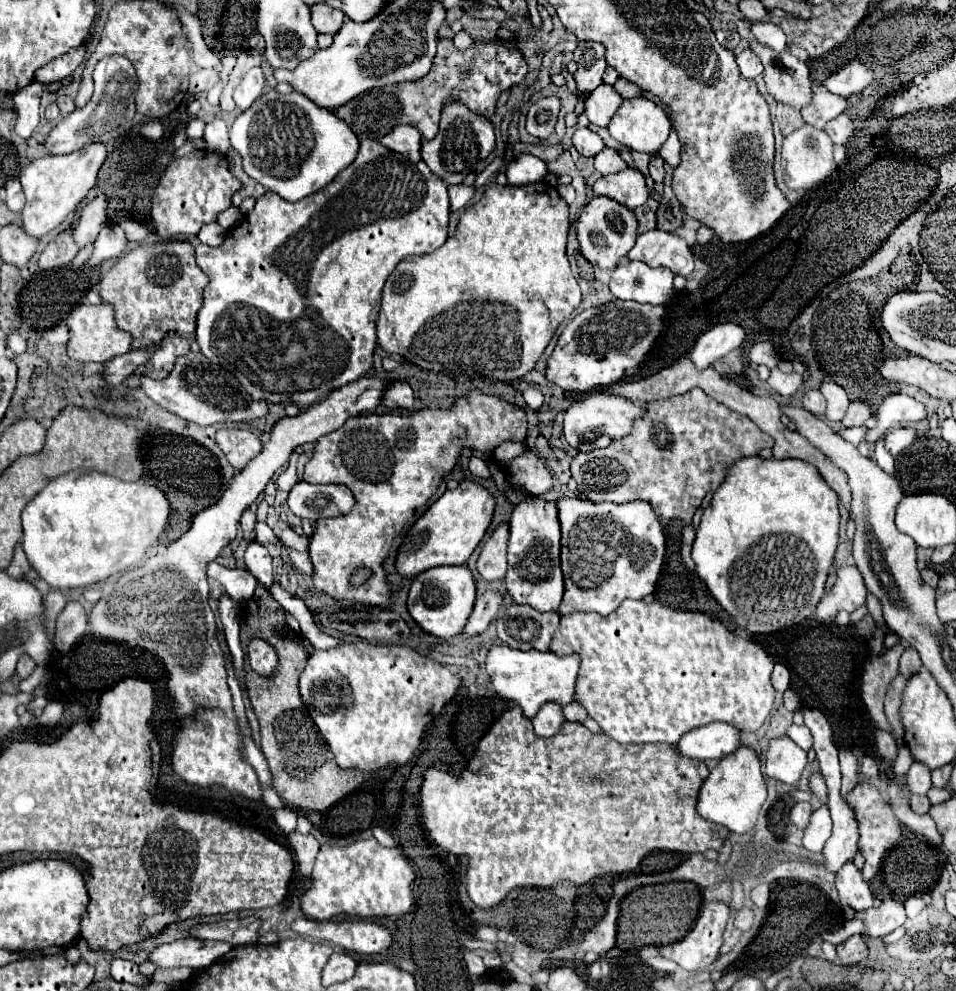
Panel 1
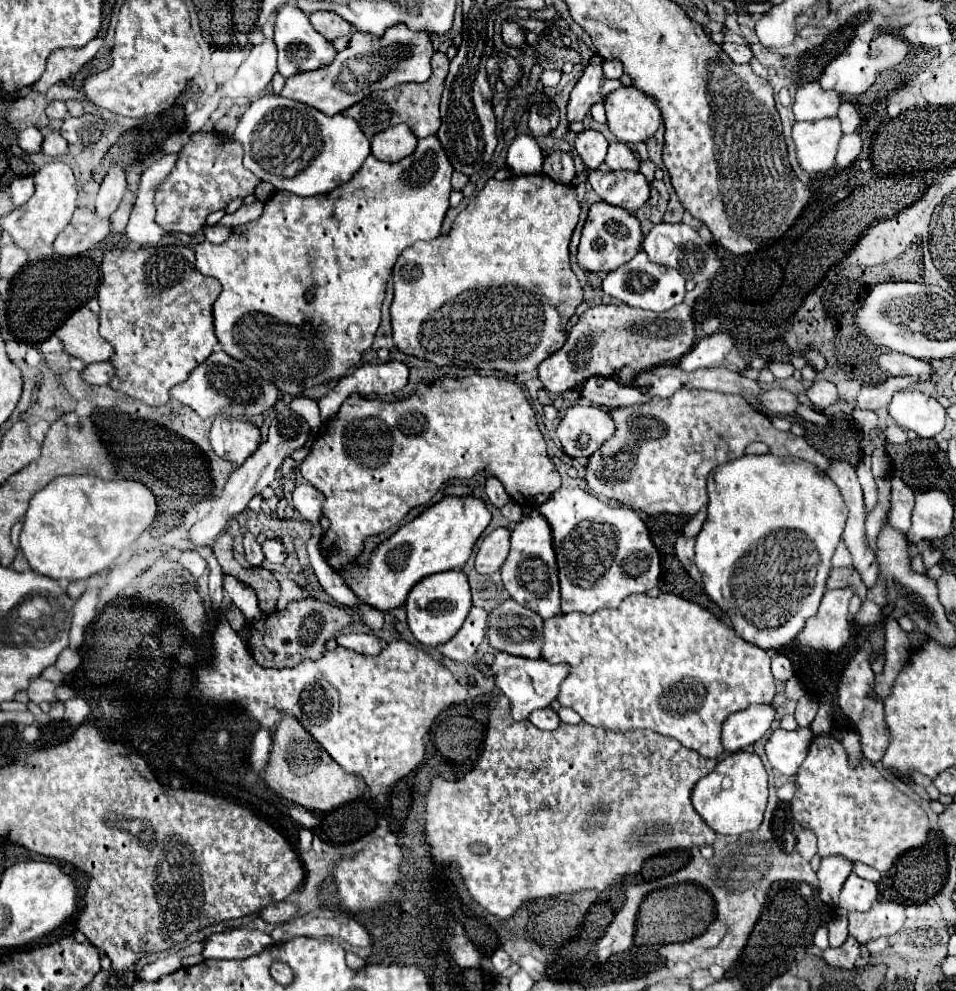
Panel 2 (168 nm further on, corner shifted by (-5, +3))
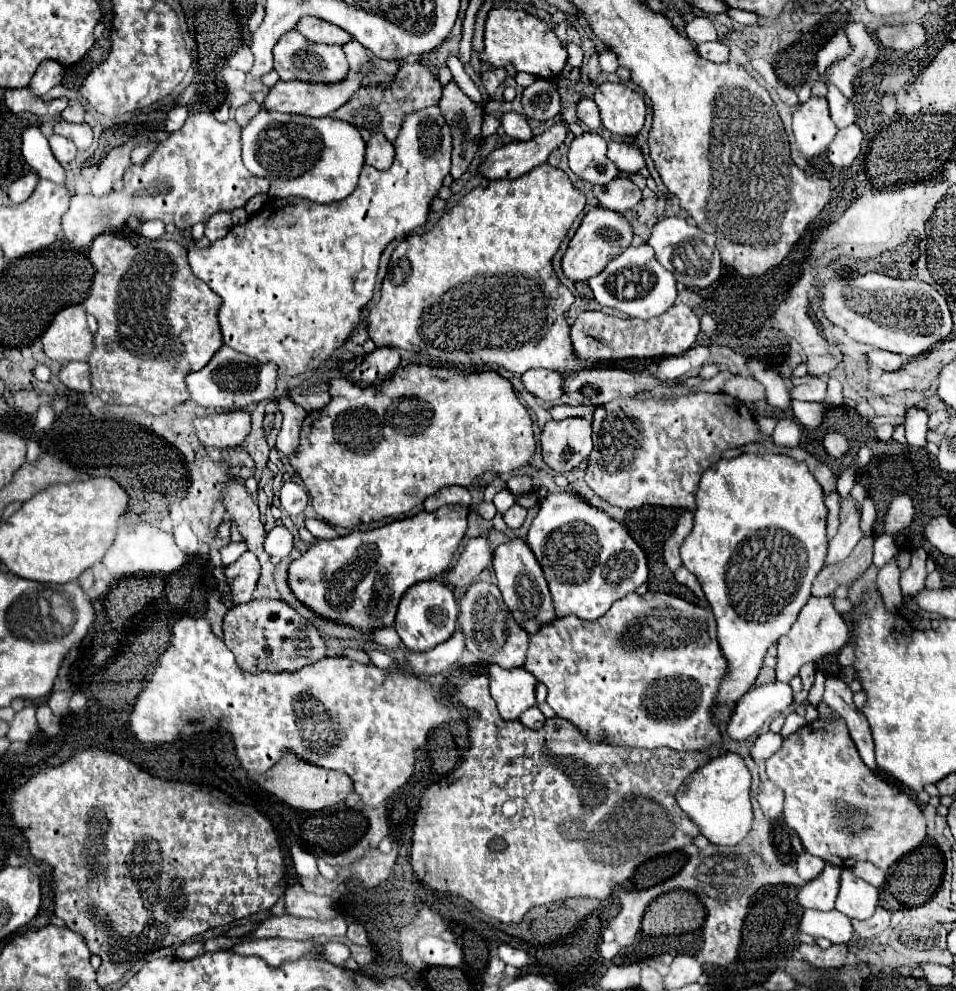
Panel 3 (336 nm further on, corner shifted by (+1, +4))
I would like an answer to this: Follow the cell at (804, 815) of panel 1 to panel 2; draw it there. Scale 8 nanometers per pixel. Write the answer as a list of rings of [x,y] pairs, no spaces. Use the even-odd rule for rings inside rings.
[[[798,827],[796,829],[796,849],[810,861],[812,855],[816,853],[816,835],[812,835],[810,827]]]

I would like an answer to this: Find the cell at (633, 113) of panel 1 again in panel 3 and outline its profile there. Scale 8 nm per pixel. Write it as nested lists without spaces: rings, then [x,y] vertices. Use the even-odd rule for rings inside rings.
[[[604,82],[596,88],[594,102],[600,108],[604,128],[608,128],[612,134],[636,136],[642,130],[646,104],[630,86]]]

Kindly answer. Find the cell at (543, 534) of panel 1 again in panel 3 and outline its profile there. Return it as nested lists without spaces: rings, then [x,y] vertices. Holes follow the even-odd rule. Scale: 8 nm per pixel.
[[[510,540],[506,544],[500,544],[494,550],[492,562],[494,562],[494,572],[496,572],[496,580],[498,580],[502,598],[506,602],[506,606],[510,608],[510,612],[514,614],[514,620],[518,622],[518,626],[522,626],[528,634],[534,634],[544,624],[548,624],[556,618],[554,606],[552,606],[552,596],[550,596],[548,584],[544,580],[544,574],[536,562],[532,550],[528,548],[528,544],[524,540]]]

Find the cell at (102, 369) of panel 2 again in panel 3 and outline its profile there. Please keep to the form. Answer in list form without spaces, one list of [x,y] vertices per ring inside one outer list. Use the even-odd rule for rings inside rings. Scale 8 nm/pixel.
[[[68,362],[66,366],[60,368],[58,378],[70,390],[78,390],[78,392],[90,390],[90,370],[86,362]]]

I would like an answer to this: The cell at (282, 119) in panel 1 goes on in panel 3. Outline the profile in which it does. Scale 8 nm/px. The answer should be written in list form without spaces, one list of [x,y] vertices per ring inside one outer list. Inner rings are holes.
[[[262,108],[250,120],[250,124],[242,128],[242,160],[254,176],[270,178],[272,184],[268,196],[272,198],[300,196],[312,202],[336,202],[346,198],[346,194],[350,194],[350,190],[354,190],[358,184],[358,176],[364,166],[364,140],[352,124],[336,120],[332,116],[306,118],[282,112],[276,114]]]

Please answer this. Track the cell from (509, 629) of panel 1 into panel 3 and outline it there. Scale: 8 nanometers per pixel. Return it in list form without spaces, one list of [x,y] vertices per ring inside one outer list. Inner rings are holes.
[[[474,582],[468,586],[464,598],[458,604],[462,634],[466,634],[466,648],[486,664],[498,664],[502,668],[520,668],[526,658],[528,634],[516,624],[510,610],[506,608],[498,586],[492,582]]]

